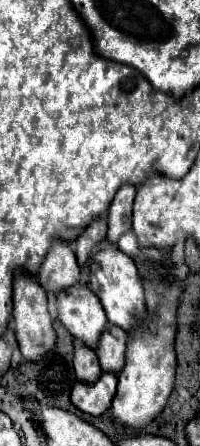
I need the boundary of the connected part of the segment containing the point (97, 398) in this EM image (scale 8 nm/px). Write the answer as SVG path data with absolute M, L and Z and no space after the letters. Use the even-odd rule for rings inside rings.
M102 372L100 378L92 384L76 382L72 388L72 402L86 414L100 416L110 408L110 402L116 394L118 376L114 372Z

